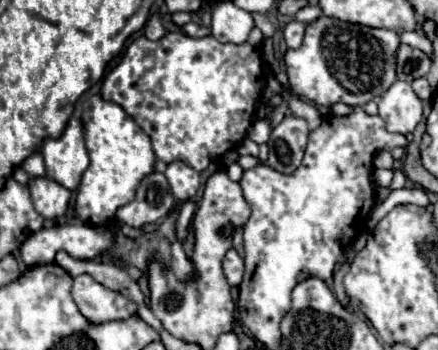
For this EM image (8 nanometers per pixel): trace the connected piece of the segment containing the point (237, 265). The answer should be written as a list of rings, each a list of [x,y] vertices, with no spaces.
[[[231,247],[225,255],[225,261],[223,261],[223,271],[225,271],[225,277],[229,281],[229,285],[239,285],[241,283],[241,271],[243,271],[243,261],[239,257],[239,253]]]

